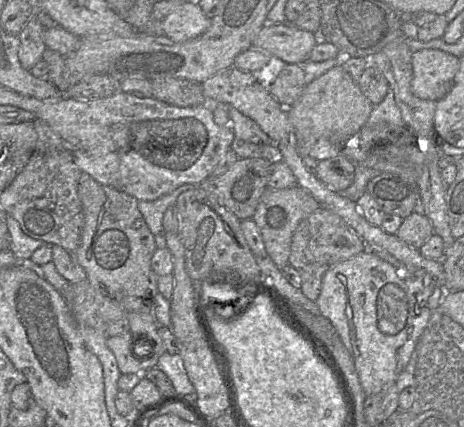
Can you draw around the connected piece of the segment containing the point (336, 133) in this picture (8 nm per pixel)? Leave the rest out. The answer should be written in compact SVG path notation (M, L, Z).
M340 65L331 68L309 83L299 99L287 108L298 153L317 161L341 154L346 141L366 125L373 106L347 71Z

